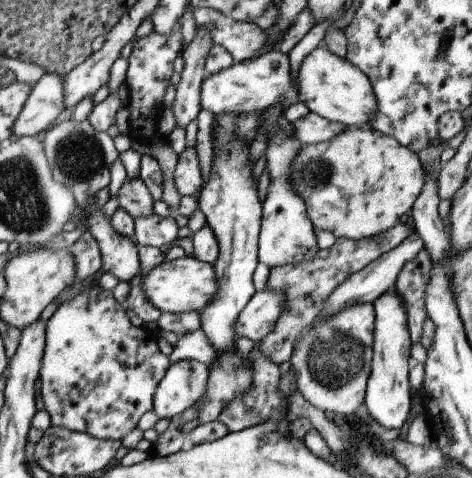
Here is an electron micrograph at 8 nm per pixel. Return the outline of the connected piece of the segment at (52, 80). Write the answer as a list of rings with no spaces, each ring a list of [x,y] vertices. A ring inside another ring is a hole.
[[[46,72],[33,85],[12,133],[19,137],[37,136],[53,125],[65,108],[62,76]]]

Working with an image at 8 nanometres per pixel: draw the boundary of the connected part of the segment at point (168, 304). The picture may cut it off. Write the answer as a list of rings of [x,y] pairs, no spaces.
[[[184,257],[178,260],[164,261],[152,272],[138,272],[137,278],[142,280],[142,288],[146,292],[146,298],[160,308],[162,313],[192,312],[204,310],[210,300],[216,296],[218,284],[216,284],[216,272],[214,266],[198,260],[196,257]]]

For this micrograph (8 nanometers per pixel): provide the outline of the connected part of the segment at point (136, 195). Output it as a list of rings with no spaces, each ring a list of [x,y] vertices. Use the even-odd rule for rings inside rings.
[[[140,176],[131,179],[127,177],[118,191],[116,199],[119,208],[124,208],[133,218],[146,217],[154,213],[152,208],[154,208],[155,200]]]

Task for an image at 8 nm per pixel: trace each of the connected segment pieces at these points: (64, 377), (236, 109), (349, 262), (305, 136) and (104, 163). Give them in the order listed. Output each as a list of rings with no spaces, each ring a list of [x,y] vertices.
[[[98,284],[60,304],[46,323],[39,374],[43,410],[48,412],[51,424],[100,439],[120,441],[136,429],[142,414],[153,408],[156,387],[172,366],[170,358],[158,349],[156,337],[156,332],[132,324],[124,305],[114,299],[111,290],[102,289]]]
[[[274,50],[239,63],[234,62],[230,68],[208,76],[201,84],[201,108],[210,110],[213,116],[220,116],[224,112],[238,115],[263,112],[278,103],[285,110],[300,100],[298,94],[298,80],[292,79],[288,54]]]
[[[395,224],[382,234],[362,239],[350,240],[337,238],[334,245],[330,247],[330,254],[326,258],[316,257],[314,260],[306,260],[300,264],[287,264],[286,266],[278,265],[270,267],[270,274],[266,284],[266,290],[276,290],[276,292],[284,292],[286,294],[286,308],[280,314],[280,318],[276,320],[274,330],[269,332],[258,346],[255,346],[268,356],[274,364],[281,365],[290,360],[292,350],[296,340],[300,338],[302,330],[313,324],[315,318],[320,314],[324,302],[342,282],[360,272],[362,268],[374,262],[379,256],[385,252],[396,248],[400,242],[408,238],[415,232],[414,226],[408,224]]]
[[[309,112],[306,116],[292,122],[291,126],[291,133],[302,145],[330,140],[346,128],[345,125],[328,120],[314,112]]]
[[[70,119],[56,124],[46,132],[42,144],[46,160],[52,168],[52,176],[60,181],[60,184],[66,184],[68,192],[74,194],[79,210],[102,188],[110,184],[110,168],[120,156],[114,147],[113,138],[107,131],[96,130],[88,120],[74,122]]]

